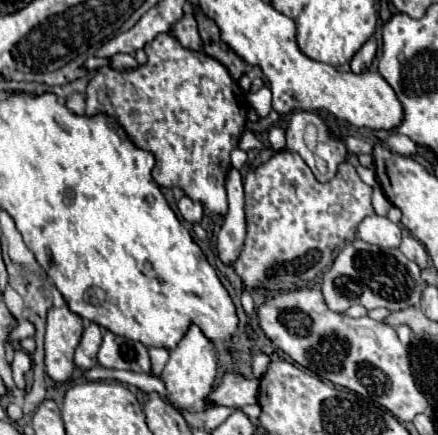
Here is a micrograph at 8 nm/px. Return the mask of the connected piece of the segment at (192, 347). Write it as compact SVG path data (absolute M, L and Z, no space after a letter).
M190 324L188 332L178 342L178 346L174 350L170 350L170 360L168 360L166 368L162 370L160 378L166 384L168 402L172 406L176 406L180 410L190 410L190 412L204 410L208 406L204 400L216 380L216 346L214 346L214 342L210 338L206 338L206 334L196 324Z

